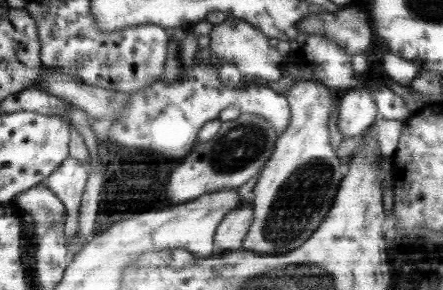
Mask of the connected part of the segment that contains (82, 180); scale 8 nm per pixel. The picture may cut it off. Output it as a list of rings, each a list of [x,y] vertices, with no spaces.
[[[68,156],[46,178],[46,187],[55,192],[65,207],[65,232],[66,243],[77,233],[79,220],[79,206],[86,187],[88,170],[80,160]]]

